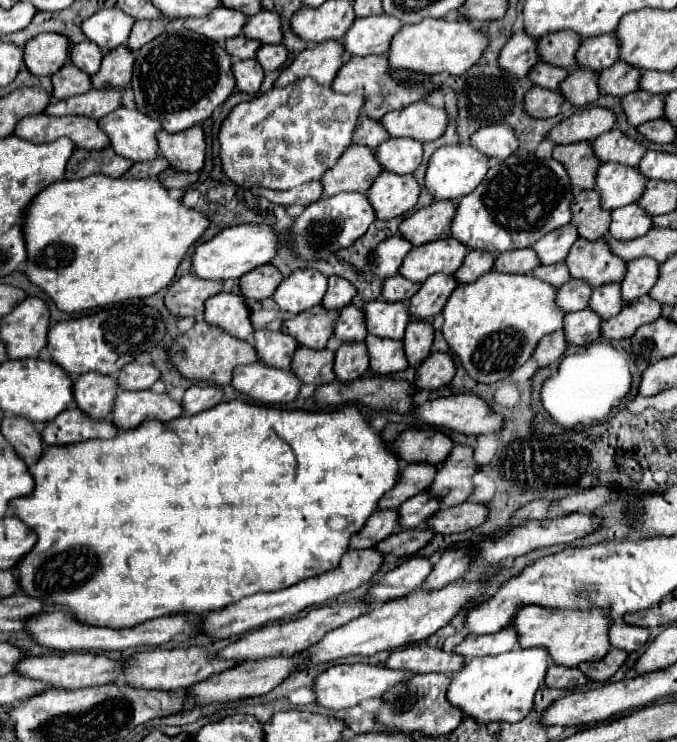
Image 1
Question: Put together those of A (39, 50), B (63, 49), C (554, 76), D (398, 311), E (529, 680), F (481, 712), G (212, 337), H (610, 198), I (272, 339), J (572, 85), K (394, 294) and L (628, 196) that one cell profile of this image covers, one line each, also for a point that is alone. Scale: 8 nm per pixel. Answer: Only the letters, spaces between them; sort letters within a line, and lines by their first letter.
A B
C
D
E F
G
H L
I
J
K

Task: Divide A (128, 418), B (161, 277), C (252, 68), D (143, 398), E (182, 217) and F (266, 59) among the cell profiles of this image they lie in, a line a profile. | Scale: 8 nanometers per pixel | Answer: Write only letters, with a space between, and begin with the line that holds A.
A D
B E
C
F

